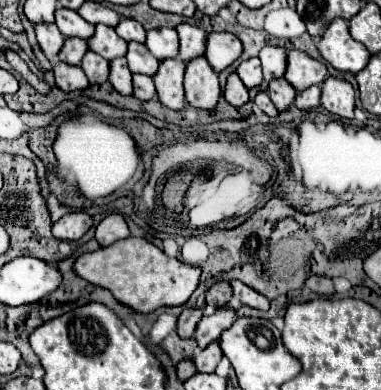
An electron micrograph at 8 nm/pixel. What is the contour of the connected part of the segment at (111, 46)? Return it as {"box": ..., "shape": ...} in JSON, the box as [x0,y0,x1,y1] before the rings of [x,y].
{"box":[89,25,127,61],"shape":[[[97,25],[95,35],[89,39],[89,49],[99,53],[101,57],[105,57],[107,61],[113,61],[117,57],[125,57],[127,41],[123,41],[115,33],[115,29],[105,27],[105,25]]]}

